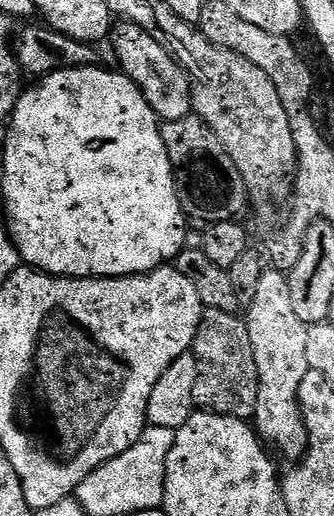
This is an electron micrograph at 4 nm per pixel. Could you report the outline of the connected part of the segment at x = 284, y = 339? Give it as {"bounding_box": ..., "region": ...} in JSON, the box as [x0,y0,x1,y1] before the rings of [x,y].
{"bounding_box":[245,271,308,463],"region":[[[268,271],[259,277],[251,306],[245,309],[249,343],[253,347],[257,387],[257,405],[253,428],[260,441],[276,449],[287,463],[302,462],[307,454],[307,428],[299,410],[301,379],[308,373],[305,339],[307,325],[297,319],[293,301],[289,299],[289,283],[282,272]]]}

